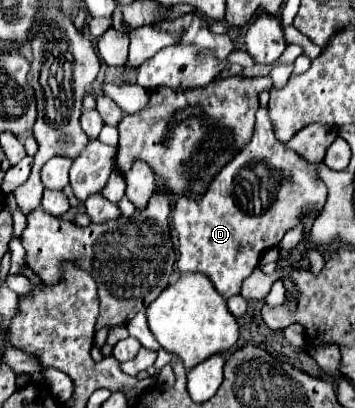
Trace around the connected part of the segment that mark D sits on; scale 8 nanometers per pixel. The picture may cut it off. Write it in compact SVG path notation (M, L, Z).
M258 108L252 140L212 178L212 182L208 184L208 188L202 192L200 198L180 196L178 202L176 202L176 206L174 206L174 216L172 216L172 220L174 220L174 228L176 228L176 232L178 232L178 270L180 270L180 272L202 272L202 274L206 274L206 276L212 280L214 288L218 290L218 294L220 294L222 298L230 298L230 296L240 294L242 282L254 272L254 268L258 266L262 254L264 254L266 250L278 246L278 242L282 240L282 236L284 236L290 228L294 228L294 226L302 220L302 216L304 216L306 212L310 212L310 206L320 206L320 210L322 210L324 204L326 204L326 194L328 194L328 192L326 192L326 186L324 186L324 182L318 178L318 172L316 172L314 164L306 162L302 156L296 156L294 150L290 150L290 148L286 148L286 144L278 142L276 136L274 136L274 132L272 132L272 124L270 124L270 118L268 118L268 108Z

